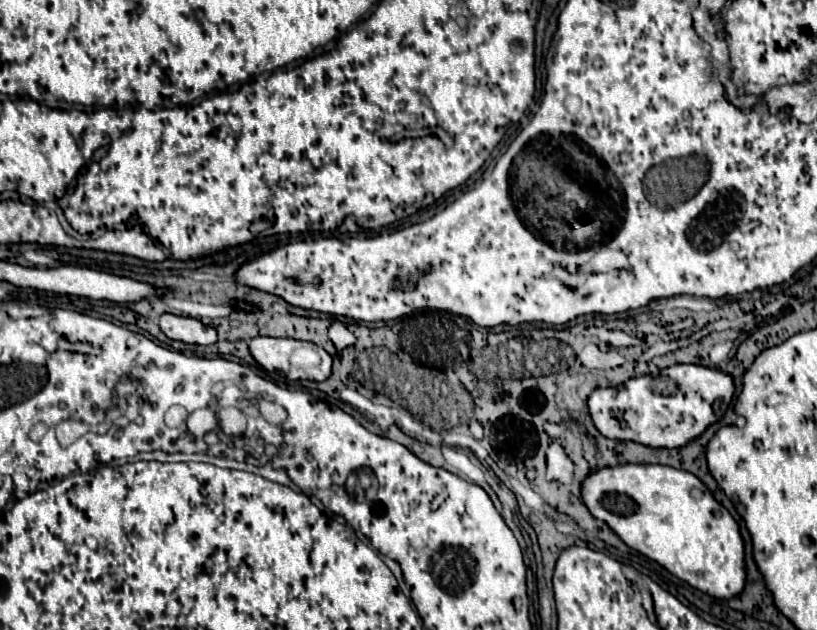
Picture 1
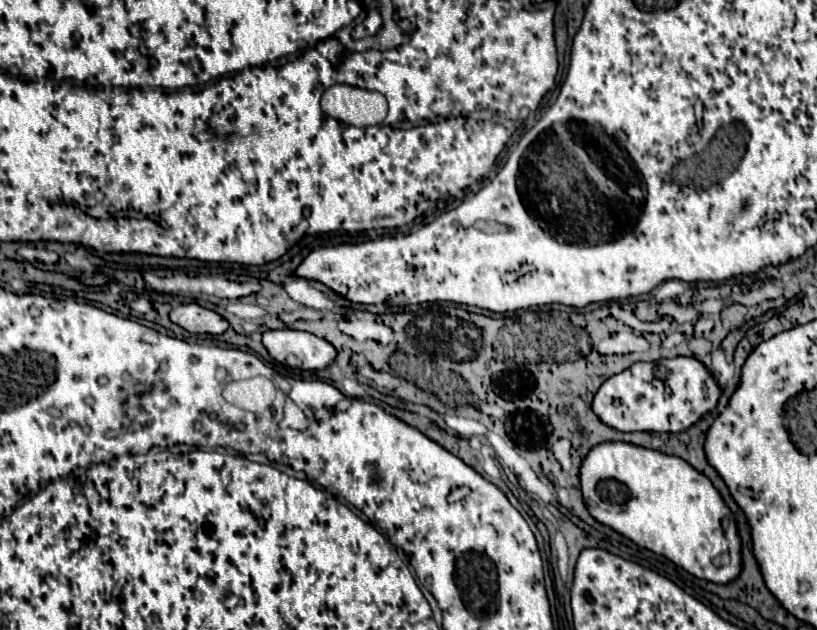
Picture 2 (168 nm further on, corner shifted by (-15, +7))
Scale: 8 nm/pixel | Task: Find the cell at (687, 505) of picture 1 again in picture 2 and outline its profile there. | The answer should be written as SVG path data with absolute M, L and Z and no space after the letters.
M602 443L592 447L590 453L584 457L580 469L580 483L590 515L596 521L622 533L624 537L632 539L636 545L664 555L688 573L700 579L708 579L712 583L726 585L740 575L742 539L738 535L734 513L724 503L712 481L684 459L636 447L630 443Z

